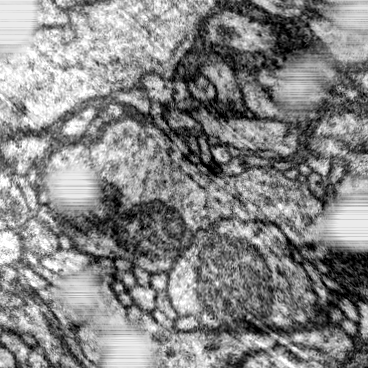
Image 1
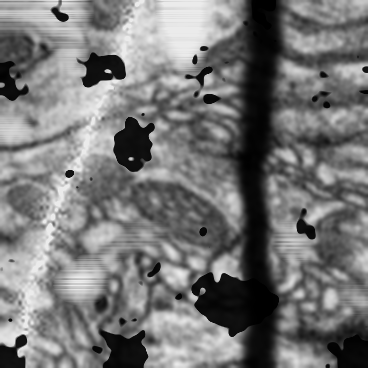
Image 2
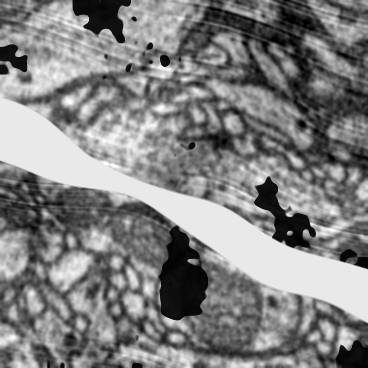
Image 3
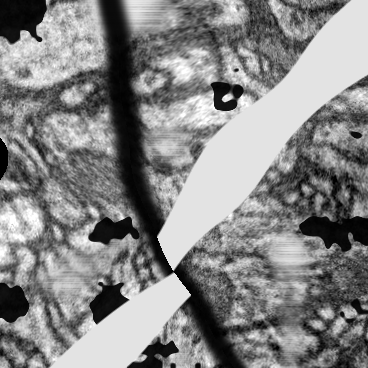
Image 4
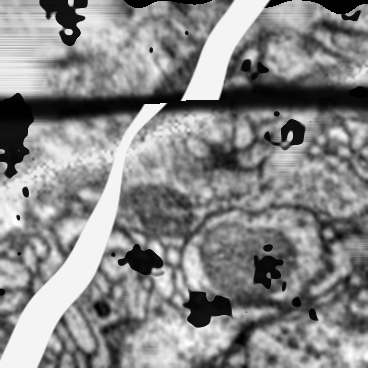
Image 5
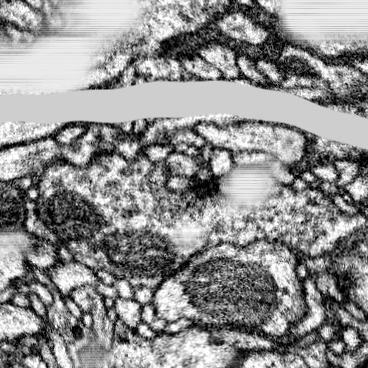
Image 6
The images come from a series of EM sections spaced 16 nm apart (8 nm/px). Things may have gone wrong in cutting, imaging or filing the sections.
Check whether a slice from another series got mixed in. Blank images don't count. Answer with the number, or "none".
none

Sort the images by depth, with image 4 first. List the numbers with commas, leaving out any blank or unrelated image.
4, 1, 3, 2, 6, 5

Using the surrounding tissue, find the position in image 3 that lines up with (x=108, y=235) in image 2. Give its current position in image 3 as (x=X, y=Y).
(x=81, y=268)

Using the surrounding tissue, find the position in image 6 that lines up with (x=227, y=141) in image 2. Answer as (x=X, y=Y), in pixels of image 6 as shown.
(x=192, y=171)

